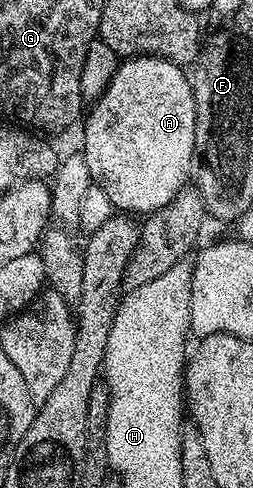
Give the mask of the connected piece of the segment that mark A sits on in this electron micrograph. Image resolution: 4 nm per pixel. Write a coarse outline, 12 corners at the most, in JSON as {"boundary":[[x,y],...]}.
{"boundary":[[117,63],[87,109],[92,183],[157,212],[194,172],[189,73]]}

